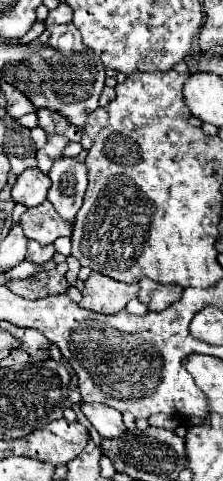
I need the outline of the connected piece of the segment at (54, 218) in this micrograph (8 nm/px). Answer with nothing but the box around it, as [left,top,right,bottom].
[19,201,71,245]

